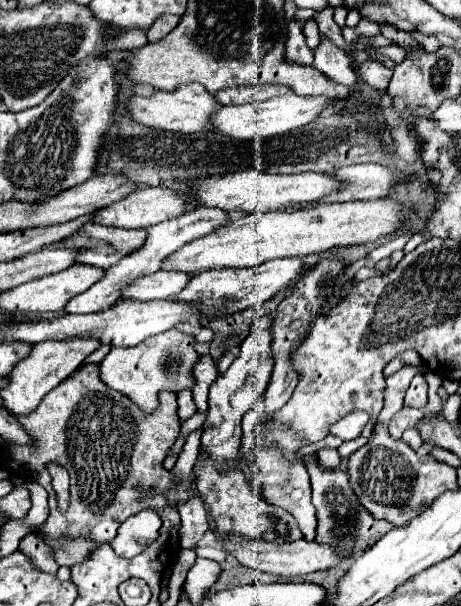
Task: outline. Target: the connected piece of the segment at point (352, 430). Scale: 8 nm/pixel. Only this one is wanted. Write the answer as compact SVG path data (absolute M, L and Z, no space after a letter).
M357 410L357 412L351 412L345 418L341 418L337 424L333 424L331 434L339 436L341 440L353 440L353 438L361 436L367 422L369 422L369 414Z

